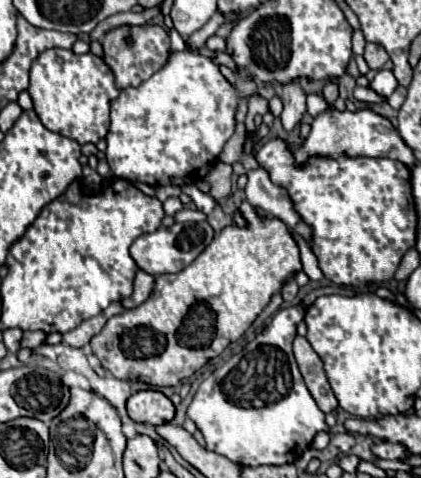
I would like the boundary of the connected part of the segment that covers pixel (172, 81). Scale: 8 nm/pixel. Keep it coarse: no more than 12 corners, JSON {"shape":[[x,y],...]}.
{"shape":[[193,51],[111,103],[111,173],[205,179],[237,89]]}

